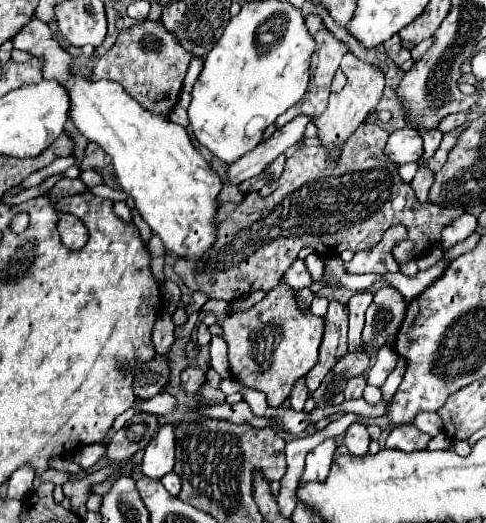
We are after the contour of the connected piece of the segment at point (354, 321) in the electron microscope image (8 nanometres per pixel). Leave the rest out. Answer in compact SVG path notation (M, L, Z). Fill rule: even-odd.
M359 291L349 299L349 351L363 351L361 331L365 321L365 311L373 301L371 291Z

